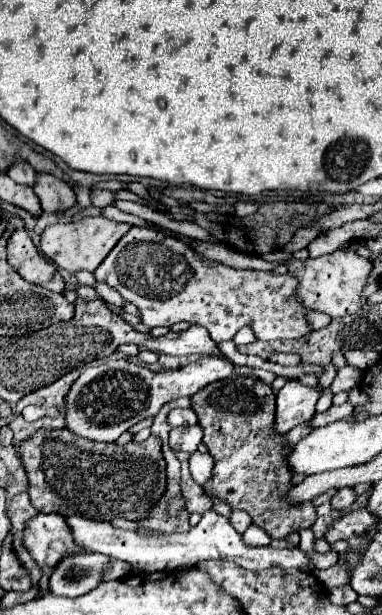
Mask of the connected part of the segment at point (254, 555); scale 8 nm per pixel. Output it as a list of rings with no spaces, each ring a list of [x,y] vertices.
[[[207,510],[201,516],[201,522],[183,534],[161,534],[161,536],[139,536],[133,530],[113,528],[109,522],[97,522],[81,516],[67,516],[67,526],[77,546],[89,552],[101,552],[117,560],[125,560],[131,564],[135,572],[159,572],[159,570],[175,570],[179,566],[195,566],[199,560],[231,560],[249,570],[265,570],[265,568],[299,568],[311,566],[309,558],[299,548],[277,550],[273,546],[249,546],[243,536],[231,526],[229,518],[217,514],[215,510]]]

